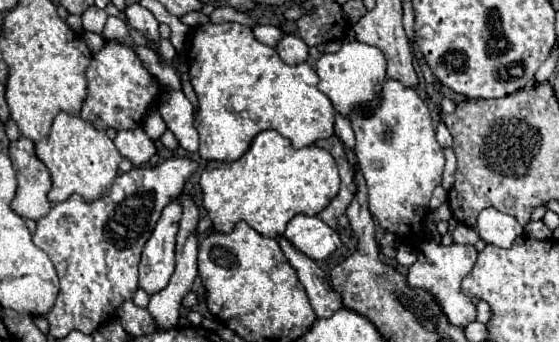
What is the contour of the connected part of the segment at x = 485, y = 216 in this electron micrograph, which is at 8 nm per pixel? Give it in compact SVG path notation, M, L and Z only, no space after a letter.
M492 207L480 211L474 229L482 241L504 249L508 249L514 243L514 239L524 233L522 225L514 217L500 213Z

